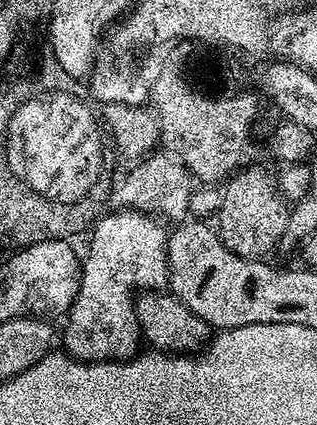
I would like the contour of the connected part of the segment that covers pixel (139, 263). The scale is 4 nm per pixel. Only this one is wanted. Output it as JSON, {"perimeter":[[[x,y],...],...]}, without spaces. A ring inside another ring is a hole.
{"perimeter":[[[115,209],[112,215],[102,219],[103,216],[90,228],[91,248],[81,259],[79,292],[65,316],[67,328],[61,331],[62,350],[84,363],[135,358],[141,344],[135,312],[136,294],[138,291],[158,291],[169,279],[169,231],[156,216],[146,211]]]}

